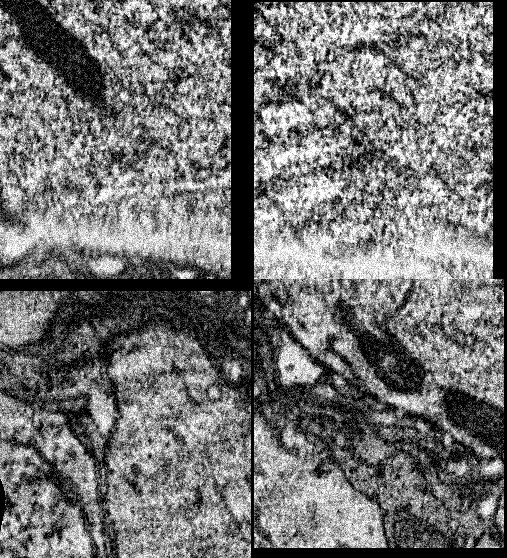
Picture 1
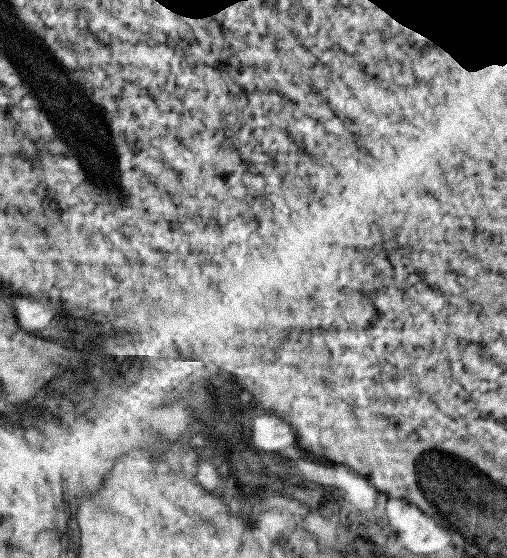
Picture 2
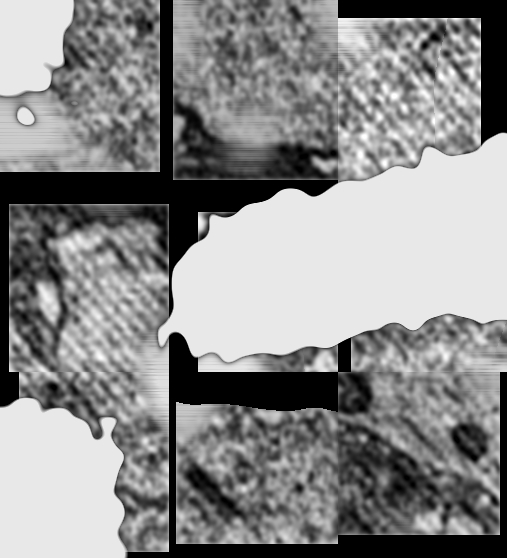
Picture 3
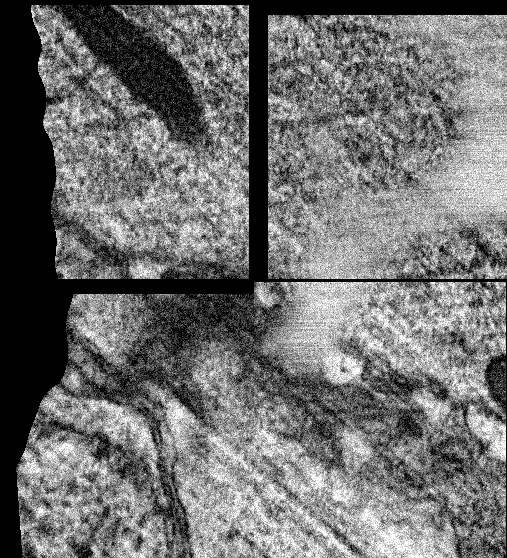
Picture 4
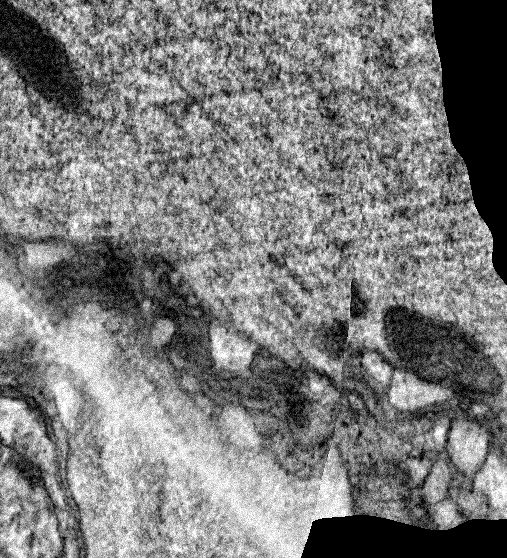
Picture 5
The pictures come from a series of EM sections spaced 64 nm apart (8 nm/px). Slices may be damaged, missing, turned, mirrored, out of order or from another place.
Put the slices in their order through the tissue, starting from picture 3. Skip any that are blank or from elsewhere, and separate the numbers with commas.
3, 1, 5, 4, 2

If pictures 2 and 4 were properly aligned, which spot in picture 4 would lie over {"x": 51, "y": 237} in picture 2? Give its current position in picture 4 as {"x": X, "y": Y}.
{"x": 147, "y": 199}

